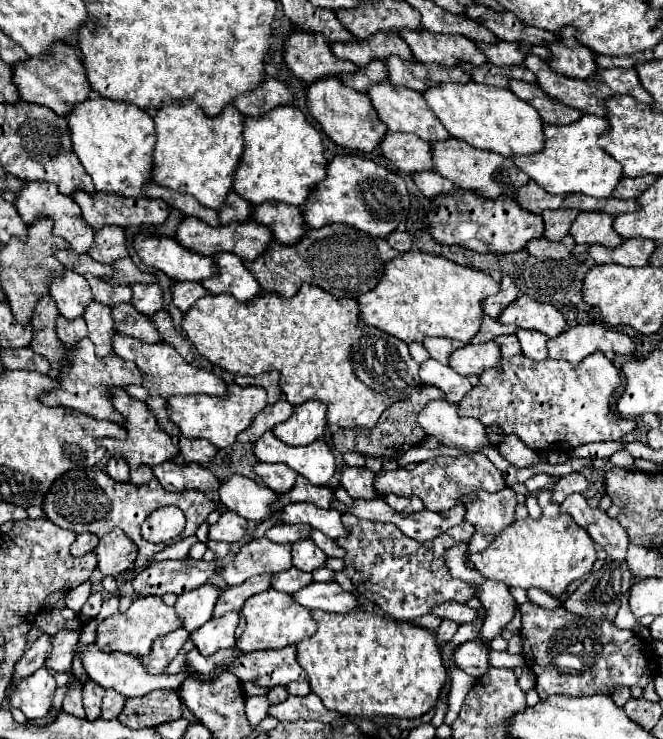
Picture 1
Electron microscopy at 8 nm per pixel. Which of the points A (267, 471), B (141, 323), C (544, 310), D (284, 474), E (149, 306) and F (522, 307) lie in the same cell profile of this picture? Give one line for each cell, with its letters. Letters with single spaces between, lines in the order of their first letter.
A D
B
C F
E

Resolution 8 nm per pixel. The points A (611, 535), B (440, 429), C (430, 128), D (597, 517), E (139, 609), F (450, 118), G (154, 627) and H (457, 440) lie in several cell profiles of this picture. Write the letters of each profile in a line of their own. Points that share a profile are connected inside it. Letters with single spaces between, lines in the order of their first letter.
A D
B H
C
E G
F

